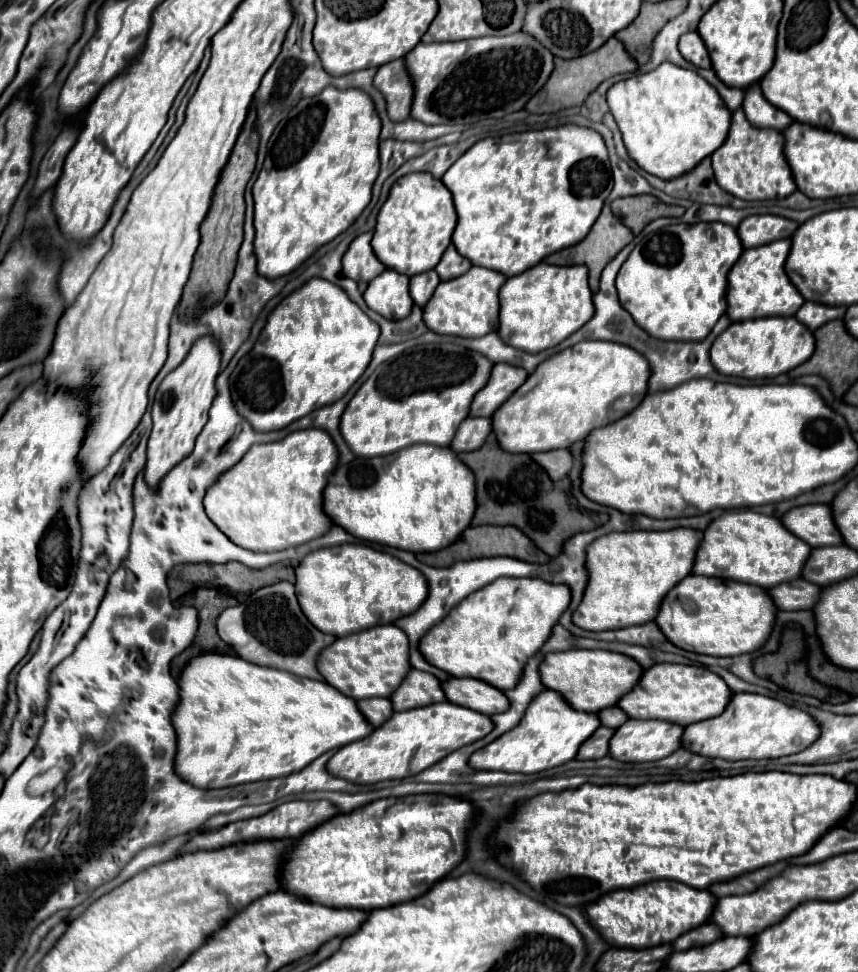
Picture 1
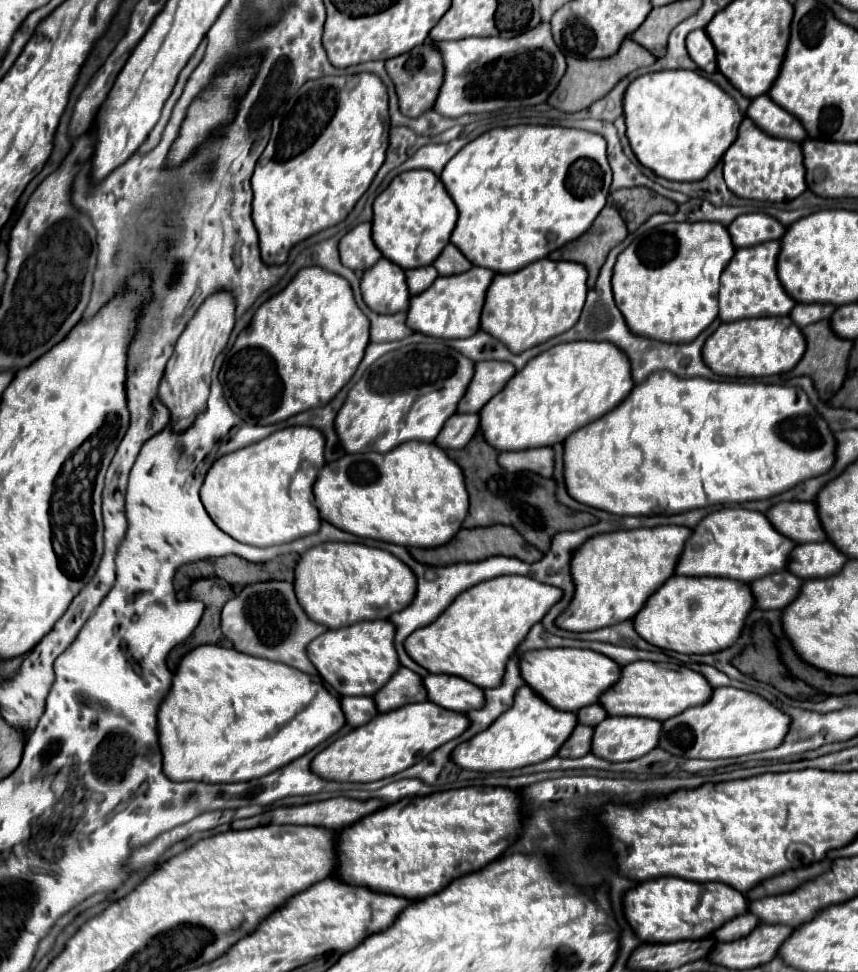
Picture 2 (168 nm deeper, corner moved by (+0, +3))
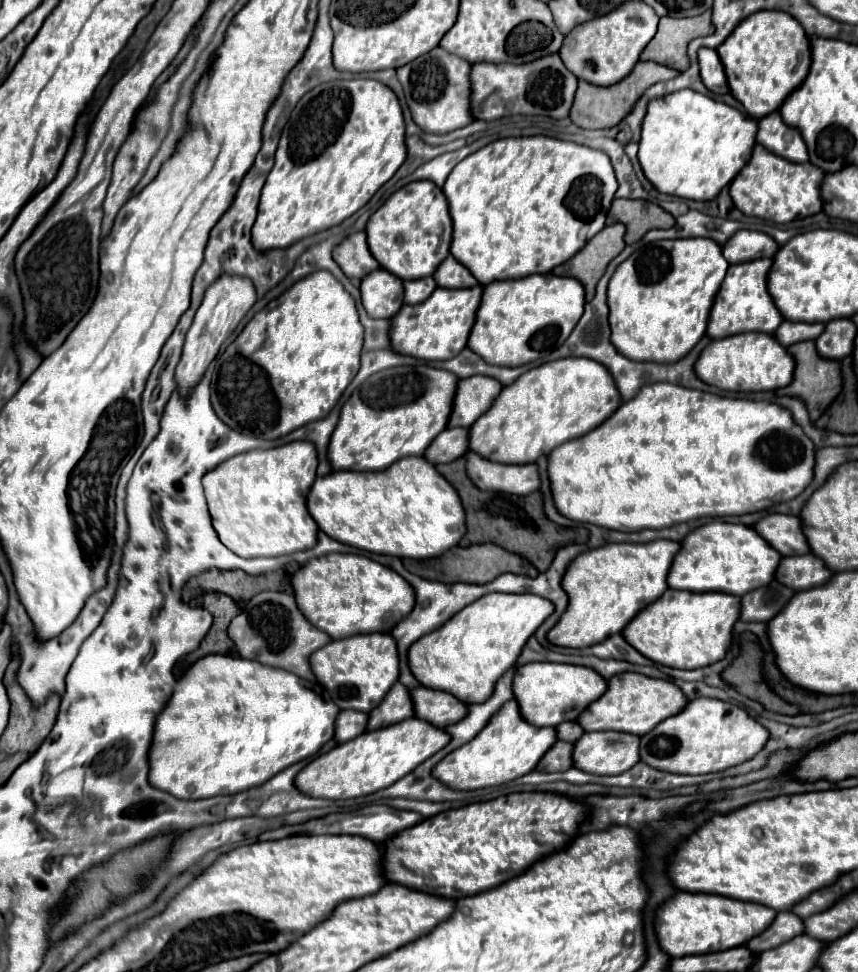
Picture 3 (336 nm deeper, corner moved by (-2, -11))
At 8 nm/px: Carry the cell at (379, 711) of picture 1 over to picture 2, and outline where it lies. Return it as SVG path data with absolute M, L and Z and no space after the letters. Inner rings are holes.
M342 697L342 705L350 727L366 725L370 719L378 715L372 697Z

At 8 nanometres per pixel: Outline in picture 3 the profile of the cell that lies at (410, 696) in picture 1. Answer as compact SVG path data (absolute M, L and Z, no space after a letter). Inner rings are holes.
M394 683L394 687L386 693L386 699L370 711L368 729L380 729L394 723L400 723L404 719L414 717L414 705L410 691L402 683Z

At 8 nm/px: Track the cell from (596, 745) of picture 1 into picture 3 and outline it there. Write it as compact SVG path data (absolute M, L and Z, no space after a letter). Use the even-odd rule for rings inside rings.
M558 741L538 763L538 771L546 771L546 773L554 773L554 771L568 771L574 761L572 761L572 751L574 751L574 743L566 743L566 741Z

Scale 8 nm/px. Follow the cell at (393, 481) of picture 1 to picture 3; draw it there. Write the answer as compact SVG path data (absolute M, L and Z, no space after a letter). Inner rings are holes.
M404 457L396 463L392 463L388 469L384 471L332 471L328 473L326 477L318 477L314 481L314 485L310 487L310 493L308 493L308 511L310 515L314 517L314 521L318 523L318 527L330 535L332 539L338 539L340 543L346 543L346 545L352 545L352 547L358 547L358 549L364 549L364 551L372 551L372 553L384 553L384 555L396 555L396 557L410 557L410 559L432 559L432 557L438 557L442 553L446 553L448 549L456 547L458 541L464 537L466 533L466 523L464 523L464 507L460 503L460 497L456 493L456 489L446 481L444 475L440 475L436 471L436 467L426 461L424 457Z

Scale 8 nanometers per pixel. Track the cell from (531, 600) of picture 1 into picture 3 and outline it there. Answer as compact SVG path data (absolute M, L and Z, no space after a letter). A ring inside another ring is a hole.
M488 593L480 597L478 601L464 607L458 615L454 615L450 621L446 621L438 631L418 639L414 647L408 651L408 663L414 677L424 685L432 689L442 689L458 699L462 699L466 705L470 703L484 703L494 693L496 681L516 663L522 647L526 641L536 633L536 629L554 613L554 605L548 599L542 599L532 593L522 595L508 595L508 593Z

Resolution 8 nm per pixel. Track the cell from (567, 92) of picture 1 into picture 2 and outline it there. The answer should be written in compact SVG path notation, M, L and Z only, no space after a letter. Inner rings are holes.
M626 39L620 47L620 51L608 59L574 59L568 57L568 71L562 77L560 85L556 87L556 91L550 95L548 103L564 113L576 113L582 109L588 109L592 103L596 103L598 99L602 99L606 93L612 91L612 87L624 79L628 73L640 69L640 67L648 67L654 65L656 57L652 53L648 53L648 49L644 49L642 45L636 45L636 41Z

